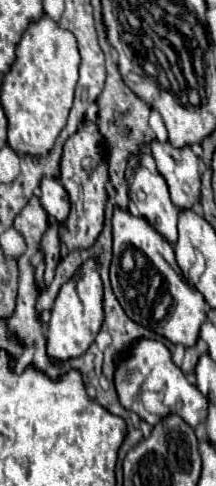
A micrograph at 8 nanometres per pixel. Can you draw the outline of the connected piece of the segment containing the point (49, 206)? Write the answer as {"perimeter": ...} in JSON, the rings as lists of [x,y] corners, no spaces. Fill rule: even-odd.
{"perimeter":[[[44,178],[40,190],[42,190],[40,202],[42,202],[44,210],[50,216],[54,216],[58,222],[64,222],[70,212],[70,198],[68,198],[68,192],[64,190],[64,186],[56,178]]]}

